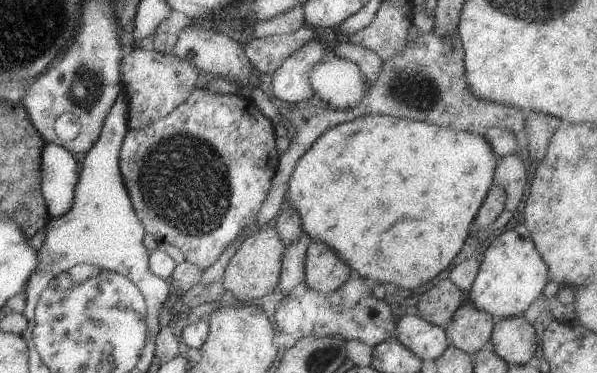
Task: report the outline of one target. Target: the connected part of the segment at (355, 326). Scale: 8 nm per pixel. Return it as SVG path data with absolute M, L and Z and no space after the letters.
M355 271L343 281L339 289L333 293L319 293L302 287L294 293L285 296L277 305L273 321L280 334L286 334L299 340L307 335L313 337L329 337L339 335L343 341L355 340L367 347L373 347L385 341L392 335L396 323L383 299L376 299L372 295L375 282L364 279Z

